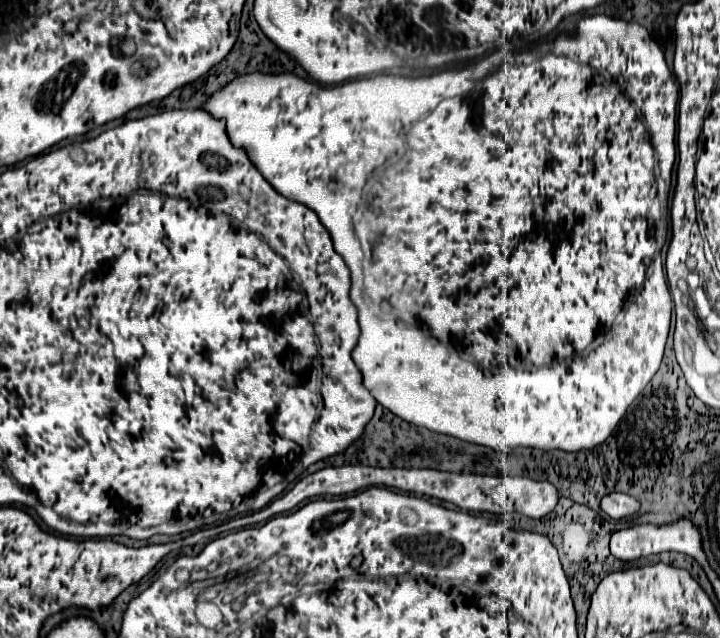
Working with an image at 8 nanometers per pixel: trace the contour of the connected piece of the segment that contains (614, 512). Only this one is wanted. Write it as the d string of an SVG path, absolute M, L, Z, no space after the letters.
M607 493L601 499L599 509L603 513L607 513L611 519L621 519L621 517L633 515L639 509L639 503L633 497L625 495L625 493Z

